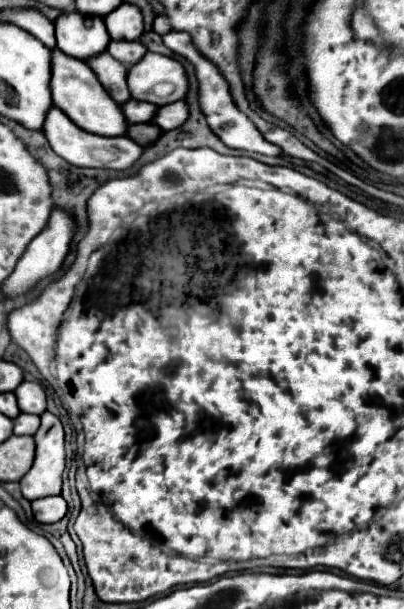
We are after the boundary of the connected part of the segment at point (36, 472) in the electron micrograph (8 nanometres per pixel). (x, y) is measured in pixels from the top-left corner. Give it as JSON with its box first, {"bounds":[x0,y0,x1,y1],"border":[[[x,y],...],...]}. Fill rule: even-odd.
{"bounds":[21,412,65,500],"border":[[[51,412],[41,414],[41,426],[35,432],[35,462],[21,478],[21,492],[27,500],[61,494],[61,474],[65,468],[63,426]]]}

